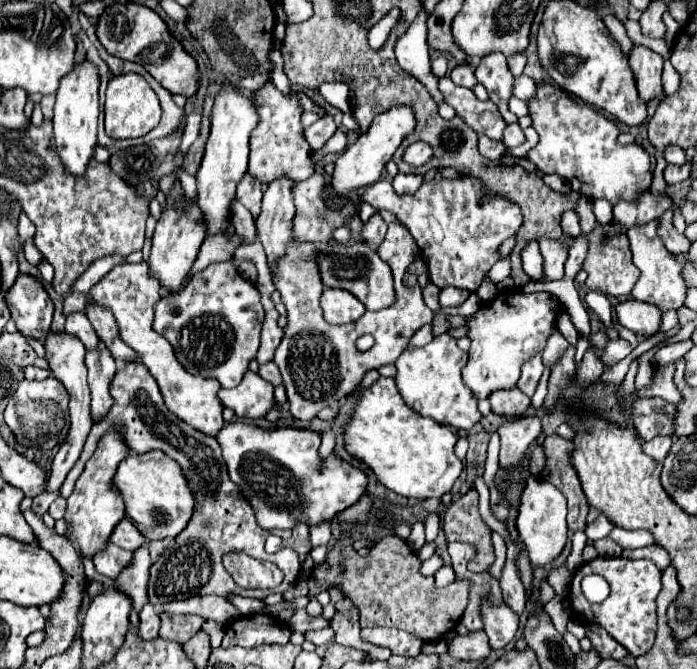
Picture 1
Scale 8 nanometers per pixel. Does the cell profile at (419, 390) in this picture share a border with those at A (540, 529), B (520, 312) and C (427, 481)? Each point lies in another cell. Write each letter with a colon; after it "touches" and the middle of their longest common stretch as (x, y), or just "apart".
A: apart
B: touches (463, 380)
C: touches (420, 413)

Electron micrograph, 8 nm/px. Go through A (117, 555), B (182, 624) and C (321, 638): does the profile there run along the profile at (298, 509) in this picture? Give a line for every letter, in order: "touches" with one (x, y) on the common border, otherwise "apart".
A: apart
B: apart
C: apart

